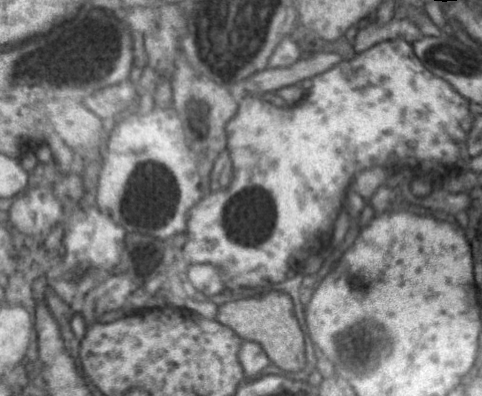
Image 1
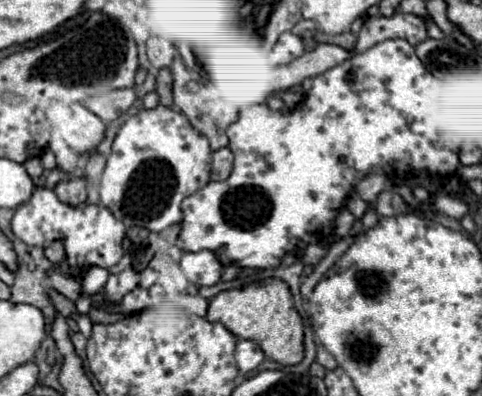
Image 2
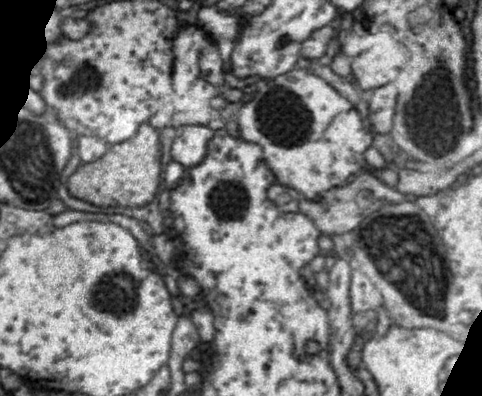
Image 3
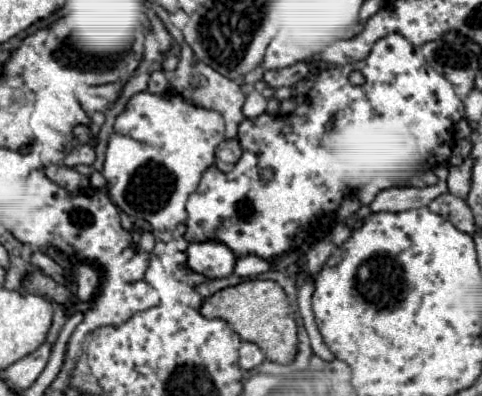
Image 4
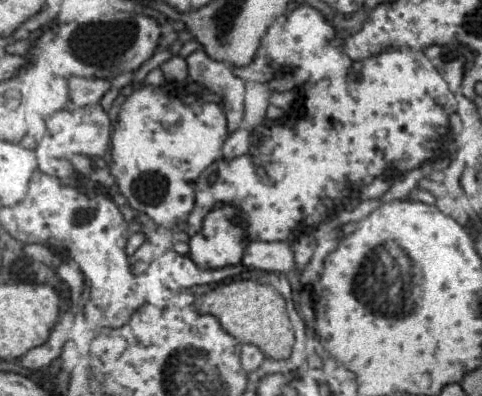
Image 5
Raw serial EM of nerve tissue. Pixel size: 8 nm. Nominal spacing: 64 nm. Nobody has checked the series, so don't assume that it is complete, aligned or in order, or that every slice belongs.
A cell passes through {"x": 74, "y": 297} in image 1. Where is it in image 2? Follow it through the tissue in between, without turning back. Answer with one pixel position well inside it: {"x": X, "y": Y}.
{"x": 71, "y": 288}

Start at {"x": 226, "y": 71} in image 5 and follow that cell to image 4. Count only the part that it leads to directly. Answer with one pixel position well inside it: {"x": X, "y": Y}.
{"x": 196, "y": 82}

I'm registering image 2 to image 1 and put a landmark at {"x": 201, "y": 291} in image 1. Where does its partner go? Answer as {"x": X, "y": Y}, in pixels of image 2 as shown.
{"x": 193, "y": 284}

